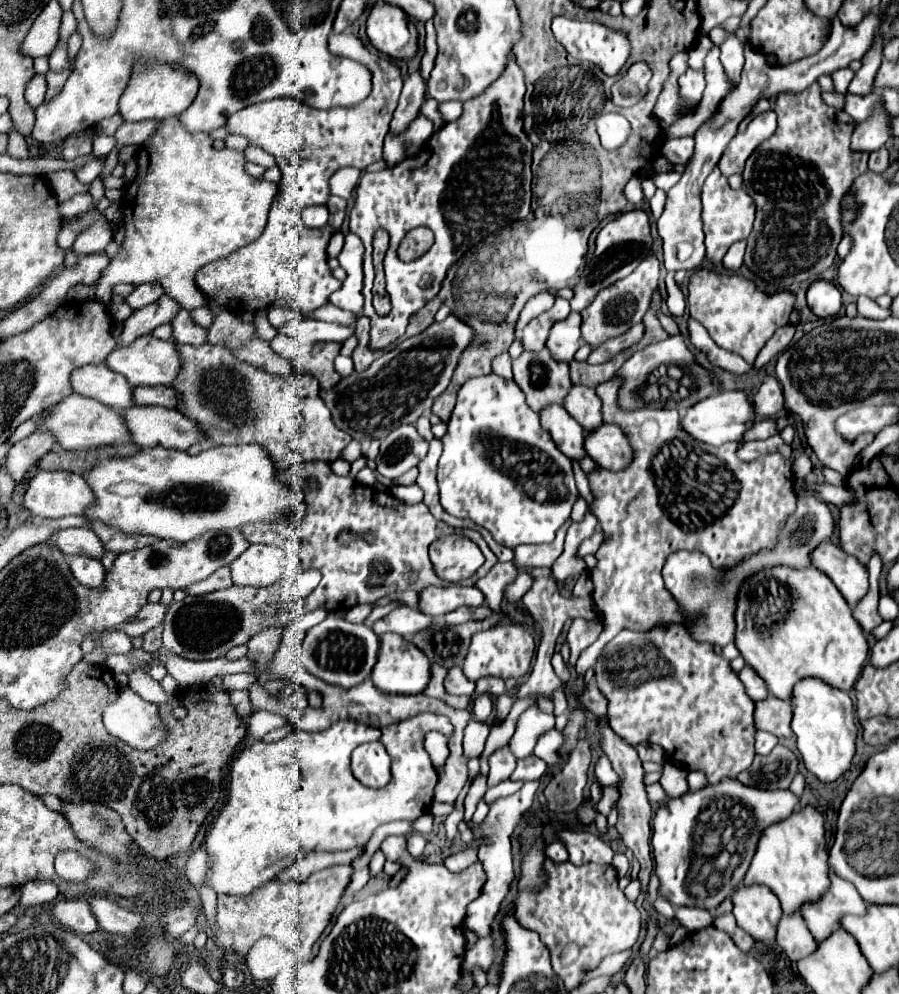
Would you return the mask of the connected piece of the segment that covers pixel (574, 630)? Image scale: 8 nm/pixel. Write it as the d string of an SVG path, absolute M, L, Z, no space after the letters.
M574 619L572 627L568 631L568 643L572 647L570 649L570 665L574 665L576 659L578 659L578 655L596 641L596 637L600 635L600 631L602 631L600 619L596 619L596 621Z

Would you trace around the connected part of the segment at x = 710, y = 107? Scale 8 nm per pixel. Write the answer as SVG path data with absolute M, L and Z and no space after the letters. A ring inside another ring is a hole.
M714 45L706 59L704 59L704 67L706 67L706 91L704 91L704 97L700 101L700 107L696 109L694 115L690 115L686 119L686 135L694 135L696 129L712 115L712 111L716 109L716 103L728 93L728 87L730 87L730 81L722 69L722 63L720 63L720 47Z

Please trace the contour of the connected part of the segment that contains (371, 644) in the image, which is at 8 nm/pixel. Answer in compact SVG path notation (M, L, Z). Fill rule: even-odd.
M328 615L320 625L312 627L304 639L304 651L300 661L308 673L320 677L322 681L338 687L354 687L370 677L376 665L376 655L380 649L380 637L364 623L348 623L340 615Z

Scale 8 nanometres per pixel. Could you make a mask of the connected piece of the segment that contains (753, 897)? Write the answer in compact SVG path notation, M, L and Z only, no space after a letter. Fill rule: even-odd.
M762 885L736 887L732 895L734 917L738 925L764 945L776 943L776 927L782 917L782 907L776 895Z

